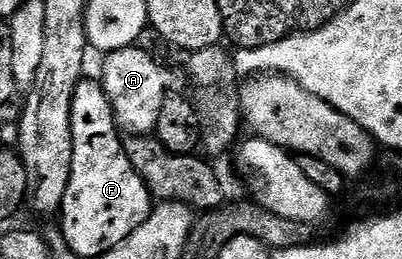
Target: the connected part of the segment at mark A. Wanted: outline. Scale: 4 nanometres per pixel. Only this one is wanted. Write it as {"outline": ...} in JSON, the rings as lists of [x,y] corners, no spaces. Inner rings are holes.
{"outline":[[[133,45],[126,49],[109,51],[103,56],[104,92],[110,101],[113,113],[116,114],[117,124],[132,137],[148,137],[155,132],[158,116],[162,113],[162,101],[166,101],[170,93],[159,61],[142,48],[143,46]]]}

